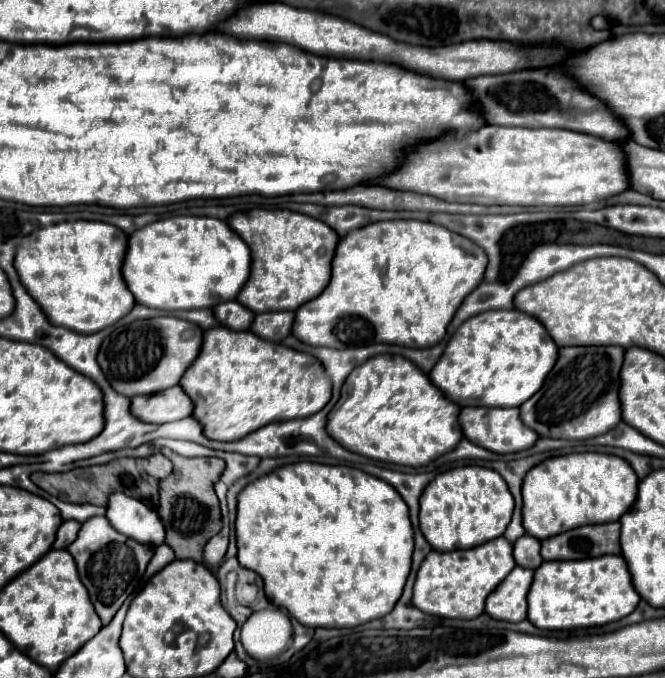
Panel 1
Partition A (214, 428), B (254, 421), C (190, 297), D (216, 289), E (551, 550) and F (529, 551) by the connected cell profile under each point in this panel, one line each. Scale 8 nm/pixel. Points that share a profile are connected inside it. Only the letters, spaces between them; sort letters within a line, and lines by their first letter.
A B
C D
E
F

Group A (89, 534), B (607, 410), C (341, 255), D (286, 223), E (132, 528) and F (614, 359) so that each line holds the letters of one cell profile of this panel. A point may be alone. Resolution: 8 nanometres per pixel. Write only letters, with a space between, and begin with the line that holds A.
A
B F
C
D
E

